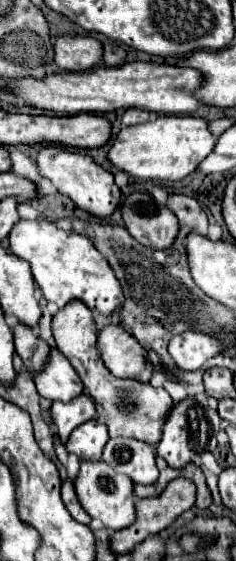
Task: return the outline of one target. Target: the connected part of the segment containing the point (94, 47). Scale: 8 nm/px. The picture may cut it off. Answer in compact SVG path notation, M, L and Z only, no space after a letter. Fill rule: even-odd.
M57 37L55 39L55 57L53 61L63 71L87 71L93 69L101 57L103 47L95 37Z

